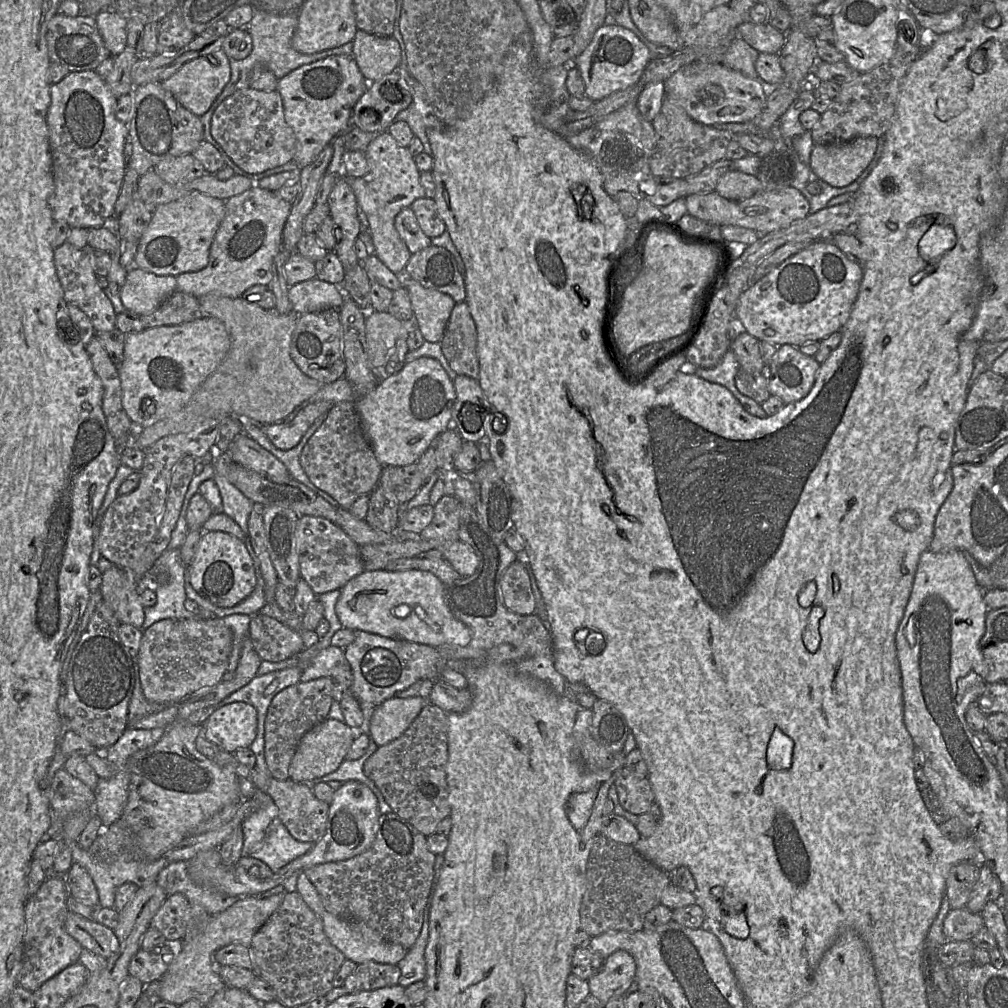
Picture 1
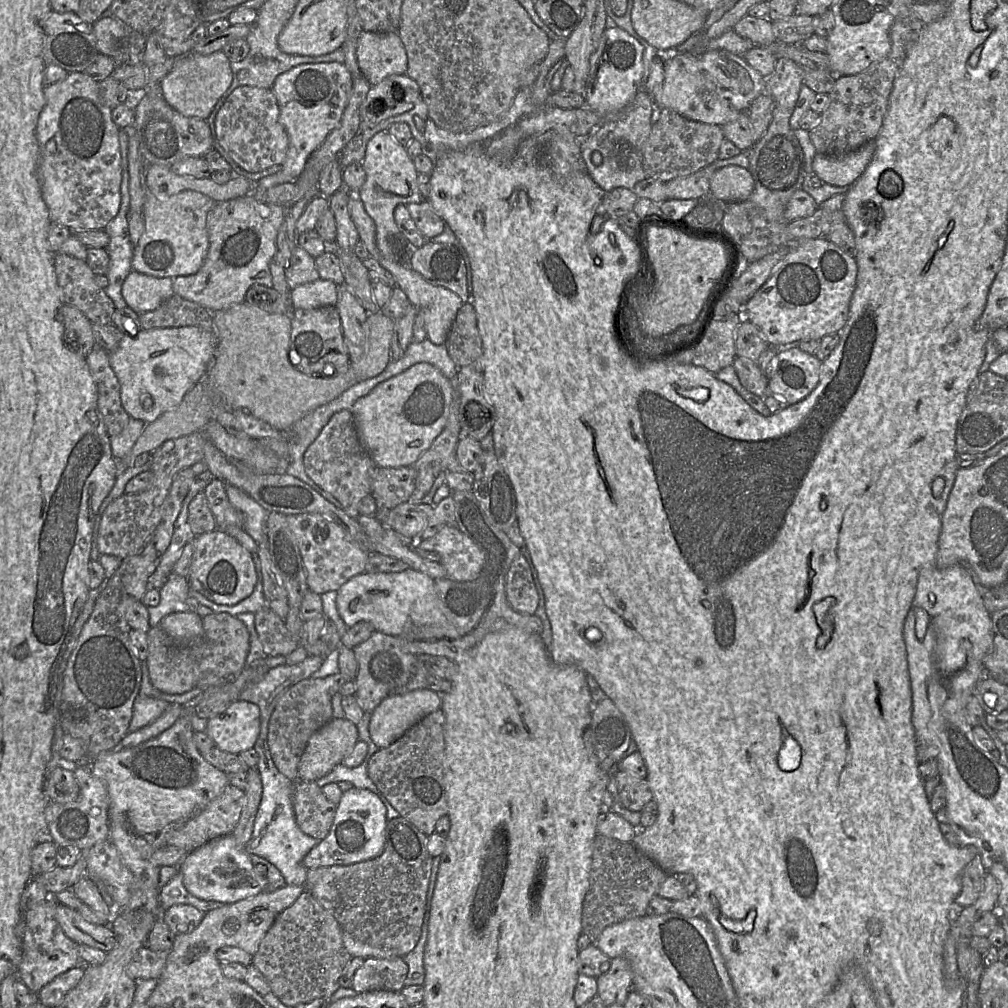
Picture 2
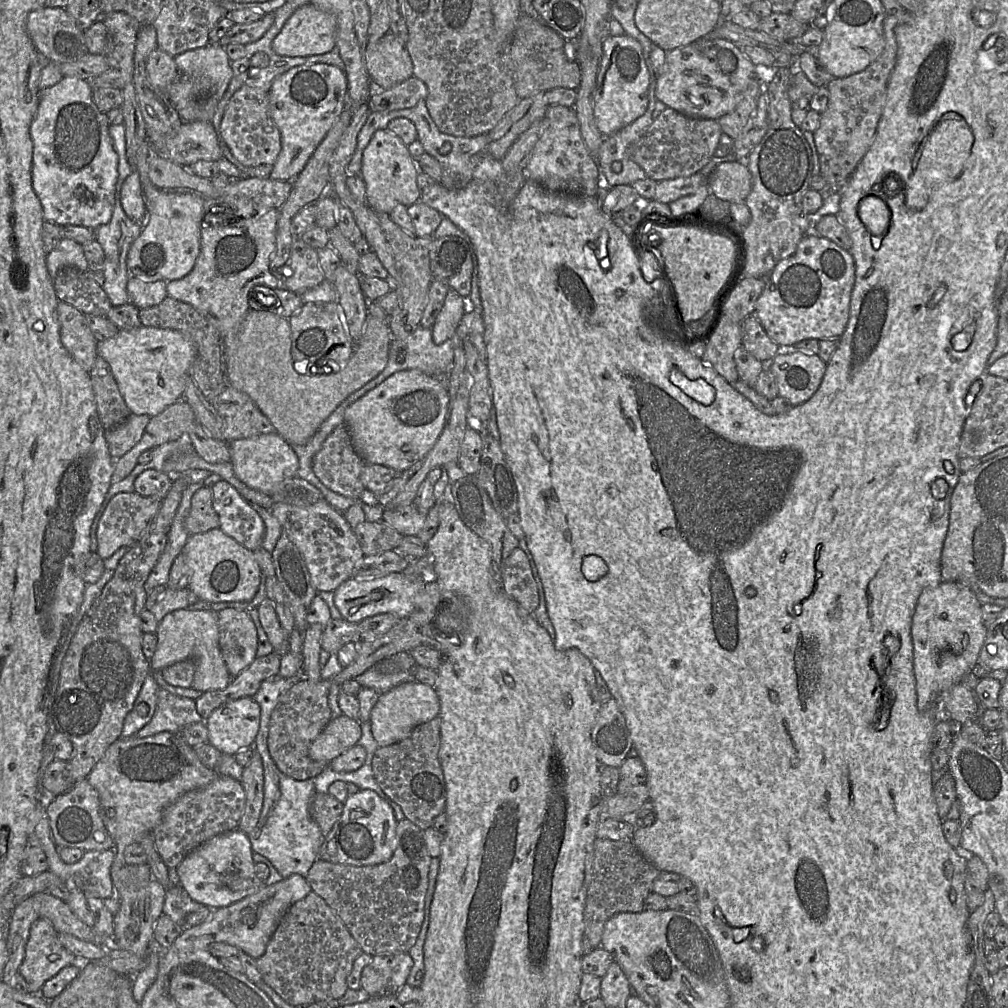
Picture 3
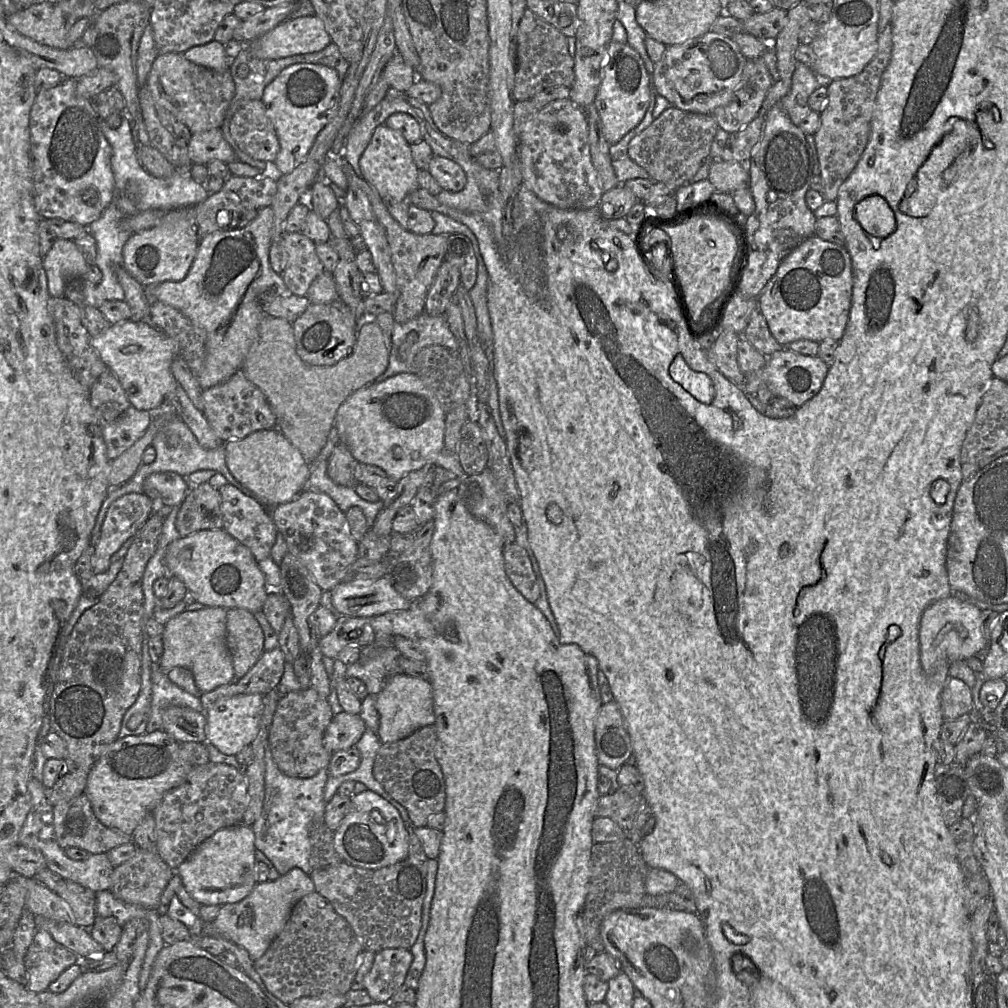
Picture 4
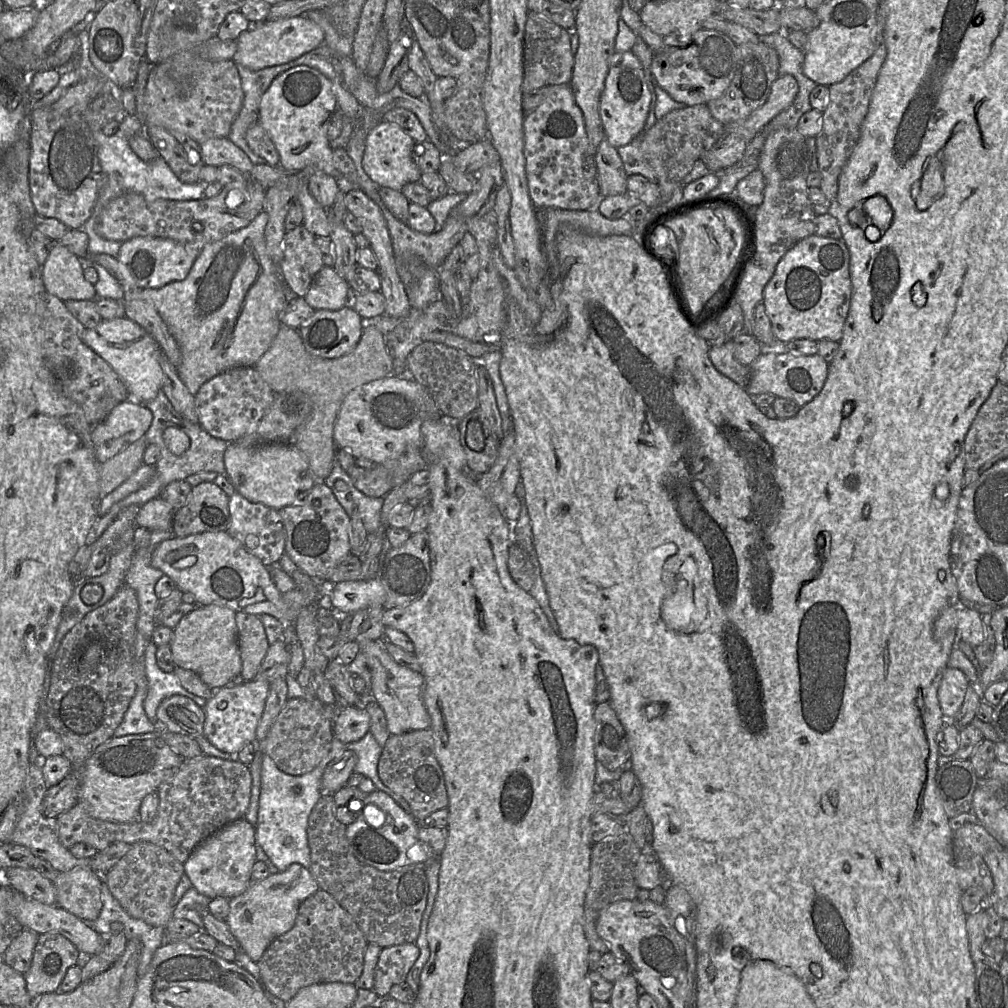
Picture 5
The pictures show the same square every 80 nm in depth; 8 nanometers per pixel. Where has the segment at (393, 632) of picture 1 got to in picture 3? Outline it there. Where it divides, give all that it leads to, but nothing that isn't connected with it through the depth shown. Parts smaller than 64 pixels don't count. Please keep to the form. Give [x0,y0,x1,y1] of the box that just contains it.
[334,572,428,623]

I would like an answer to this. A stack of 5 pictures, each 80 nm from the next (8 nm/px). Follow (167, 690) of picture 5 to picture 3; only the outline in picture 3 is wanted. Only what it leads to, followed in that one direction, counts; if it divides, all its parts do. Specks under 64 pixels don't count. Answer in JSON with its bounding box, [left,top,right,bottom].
[134,688,204,738]

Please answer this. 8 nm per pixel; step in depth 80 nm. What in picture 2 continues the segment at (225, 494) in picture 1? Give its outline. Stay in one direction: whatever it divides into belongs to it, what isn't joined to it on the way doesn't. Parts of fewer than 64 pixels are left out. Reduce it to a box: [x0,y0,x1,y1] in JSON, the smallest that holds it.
[225,484,269,543]

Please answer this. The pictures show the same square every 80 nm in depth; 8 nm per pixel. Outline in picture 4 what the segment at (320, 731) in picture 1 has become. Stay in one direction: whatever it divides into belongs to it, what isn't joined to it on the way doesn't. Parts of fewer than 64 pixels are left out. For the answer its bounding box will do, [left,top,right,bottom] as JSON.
[323,711,366,754]

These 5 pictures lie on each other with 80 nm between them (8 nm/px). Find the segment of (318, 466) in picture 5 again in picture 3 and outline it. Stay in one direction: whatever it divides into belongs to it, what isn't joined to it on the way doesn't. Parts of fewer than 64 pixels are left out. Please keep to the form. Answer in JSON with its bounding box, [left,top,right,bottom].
[223,309,391,445]

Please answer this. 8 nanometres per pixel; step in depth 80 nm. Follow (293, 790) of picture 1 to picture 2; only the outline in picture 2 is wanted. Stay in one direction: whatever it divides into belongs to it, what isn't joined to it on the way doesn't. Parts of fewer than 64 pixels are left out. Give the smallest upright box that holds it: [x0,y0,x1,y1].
[293,782,337,840]

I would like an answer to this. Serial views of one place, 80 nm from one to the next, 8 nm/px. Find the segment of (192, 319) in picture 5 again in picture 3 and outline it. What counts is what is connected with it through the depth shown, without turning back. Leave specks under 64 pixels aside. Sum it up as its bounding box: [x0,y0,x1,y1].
[167,209,282,339]

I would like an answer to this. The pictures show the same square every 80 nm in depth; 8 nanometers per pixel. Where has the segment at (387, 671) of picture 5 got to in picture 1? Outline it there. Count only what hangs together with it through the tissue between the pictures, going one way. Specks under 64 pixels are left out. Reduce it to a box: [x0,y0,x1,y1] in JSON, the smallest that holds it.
[370,697,427,746]

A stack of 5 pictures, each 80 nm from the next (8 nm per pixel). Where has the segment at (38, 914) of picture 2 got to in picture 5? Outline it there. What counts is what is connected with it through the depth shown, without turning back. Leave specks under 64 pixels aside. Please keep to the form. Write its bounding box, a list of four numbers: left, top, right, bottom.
[24,932,81,1000]

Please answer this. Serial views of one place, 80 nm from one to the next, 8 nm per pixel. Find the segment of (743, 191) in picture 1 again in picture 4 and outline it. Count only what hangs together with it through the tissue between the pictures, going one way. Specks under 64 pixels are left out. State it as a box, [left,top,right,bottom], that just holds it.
[708,158,749,194]

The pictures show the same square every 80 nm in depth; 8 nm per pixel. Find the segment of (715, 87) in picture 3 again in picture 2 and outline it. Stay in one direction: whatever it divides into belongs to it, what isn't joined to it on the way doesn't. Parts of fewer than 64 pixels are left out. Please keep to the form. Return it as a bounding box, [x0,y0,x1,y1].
[654,50,766,126]

